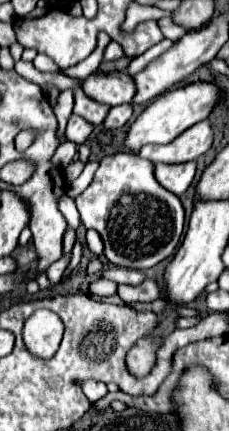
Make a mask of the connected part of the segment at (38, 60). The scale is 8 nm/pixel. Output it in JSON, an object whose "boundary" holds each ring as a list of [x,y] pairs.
{"boundary":[[[38,54],[33,60],[33,64],[40,72],[57,72],[59,71],[58,66],[44,54]]]}

